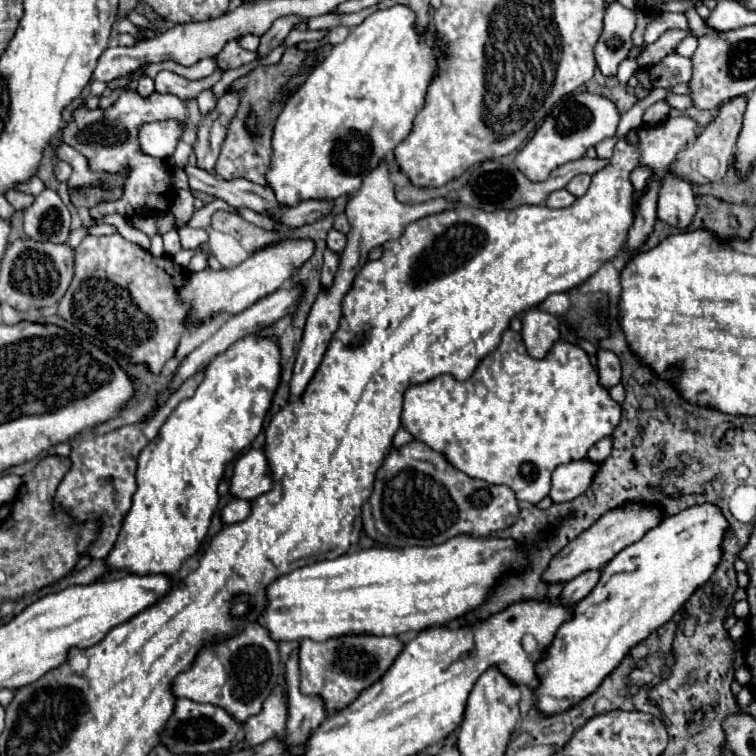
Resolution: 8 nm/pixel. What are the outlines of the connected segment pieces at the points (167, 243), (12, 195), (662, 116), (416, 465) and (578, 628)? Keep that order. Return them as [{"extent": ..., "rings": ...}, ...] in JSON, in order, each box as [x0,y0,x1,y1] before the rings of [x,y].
[{"extent":[162,230,182,256],"rings":[[[176,230],[166,232],[162,238],[164,238],[164,252],[166,252],[168,256],[176,256],[176,254],[182,250],[180,240],[178,240],[178,232],[176,232]]]},{"extent":[6,190,34,210],"rings":[[[8,190],[8,192],[6,192],[6,200],[8,200],[16,210],[22,210],[22,208],[30,206],[30,204],[32,204],[32,198],[34,198],[34,196],[26,196],[26,194],[20,194],[20,192],[16,192],[16,190]]]},{"extent":[644,100,670,126],"rings":[[[660,100],[660,102],[652,104],[652,106],[644,112],[644,124],[648,124],[648,126],[658,126],[658,124],[662,124],[662,122],[668,118],[668,110],[670,110],[670,106],[668,106],[666,100]]]},{"extent":[364,442,518,546],"rings":[[[424,442],[392,448],[376,474],[374,492],[364,512],[364,530],[384,546],[436,546],[458,534],[490,536],[512,526],[518,518],[518,502],[508,486],[492,486],[456,470],[442,454]]]},{"extent":[538,502,730,714],"rings":[[[704,502],[664,518],[656,528],[648,530],[642,540],[630,544],[620,554],[616,554],[602,568],[600,582],[592,590],[592,594],[588,594],[584,600],[576,604],[572,620],[560,626],[552,646],[538,662],[538,710],[544,714],[556,714],[592,694],[600,686],[600,682],[620,664],[620,660],[628,654],[632,646],[642,642],[650,632],[654,632],[662,624],[666,624],[688,602],[696,588],[708,582],[708,578],[714,574],[716,566],[722,560],[722,544],[728,538],[728,534],[730,524],[724,518],[720,506]]]}]

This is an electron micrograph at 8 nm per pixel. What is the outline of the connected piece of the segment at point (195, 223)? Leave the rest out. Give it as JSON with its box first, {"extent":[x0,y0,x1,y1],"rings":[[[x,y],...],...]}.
{"extent":[186,198,238,228],"rings":[[[214,198],[212,202],[208,202],[208,204],[204,204],[202,208],[194,210],[192,218],[190,218],[186,224],[190,224],[192,228],[208,228],[208,226],[210,226],[210,220],[212,220],[212,214],[214,214],[216,210],[224,210],[224,212],[238,214],[236,208],[232,208],[230,204],[226,204],[226,202],[220,200],[220,198]]]}

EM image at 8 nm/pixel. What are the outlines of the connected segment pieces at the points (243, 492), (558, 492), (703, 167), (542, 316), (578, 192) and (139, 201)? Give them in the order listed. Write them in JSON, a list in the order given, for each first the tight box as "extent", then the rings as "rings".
[{"extent":[230,448,272,500],"rings":[[[250,448],[244,452],[230,480],[230,494],[244,500],[254,500],[264,494],[264,486],[272,486],[272,476],[268,470],[268,462],[264,458],[264,450]]]},{"extent":[550,460,600,502],"rings":[[[574,460],[570,464],[558,466],[552,472],[550,498],[554,502],[570,502],[572,498],[578,498],[588,490],[598,470],[600,470],[600,464],[590,460]]]},{"extent":[672,96,746,184],"rings":[[[736,96],[728,102],[724,102],[720,106],[718,116],[702,130],[702,134],[696,138],[696,142],[692,142],[688,148],[684,148],[676,162],[672,164],[672,172],[686,178],[692,184],[704,184],[704,182],[718,182],[720,178],[724,178],[728,164],[734,156],[736,150],[736,142],[742,130],[742,118],[744,118],[744,110],[746,110],[746,96]]]},{"extent":[522,308,560,360],"rings":[[[536,308],[528,310],[522,318],[522,340],[526,344],[528,354],[536,360],[542,360],[560,340],[558,318]]]},{"extent":[566,174,592,196],"rings":[[[576,174],[576,176],[568,182],[566,188],[568,188],[574,196],[584,196],[586,190],[588,190],[588,186],[590,186],[590,182],[592,182],[592,176],[590,176],[590,174]]]},{"extent":[62,90,188,218],"rings":[[[124,90],[120,98],[108,108],[86,108],[80,104],[72,110],[72,122],[62,128],[62,138],[68,146],[76,148],[82,156],[86,156],[92,172],[120,174],[122,170],[130,170],[124,180],[124,192],[120,198],[112,202],[100,202],[88,208],[92,218],[102,218],[108,214],[122,214],[124,218],[134,218],[138,214],[166,214],[172,202],[172,176],[168,162],[162,158],[154,158],[142,152],[138,144],[138,130],[154,120],[178,118],[186,122],[188,110],[184,100],[176,94],[160,94],[152,92],[150,96],[140,96],[136,90]]]}]

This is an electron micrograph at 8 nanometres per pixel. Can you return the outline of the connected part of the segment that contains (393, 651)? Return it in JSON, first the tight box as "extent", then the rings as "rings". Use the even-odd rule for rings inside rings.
{"extent":[300,634,404,714],"rings":[[[348,634],[330,638],[324,642],[302,640],[300,642],[300,692],[304,696],[318,696],[324,702],[328,714],[352,704],[362,690],[376,684],[392,666],[404,642],[398,636],[374,636],[374,634]]]}

